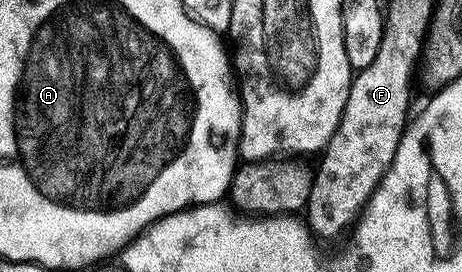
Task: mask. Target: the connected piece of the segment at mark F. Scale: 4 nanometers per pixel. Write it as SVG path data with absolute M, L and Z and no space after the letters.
M385 22L382 46L374 62L353 74L338 129L328 138L319 156L320 168L317 166L314 171L306 221L317 236L336 235L355 224L380 178L394 161L394 153L410 122L408 98L412 95L412 74L415 71L417 74L428 28L429 25L409 28Z

